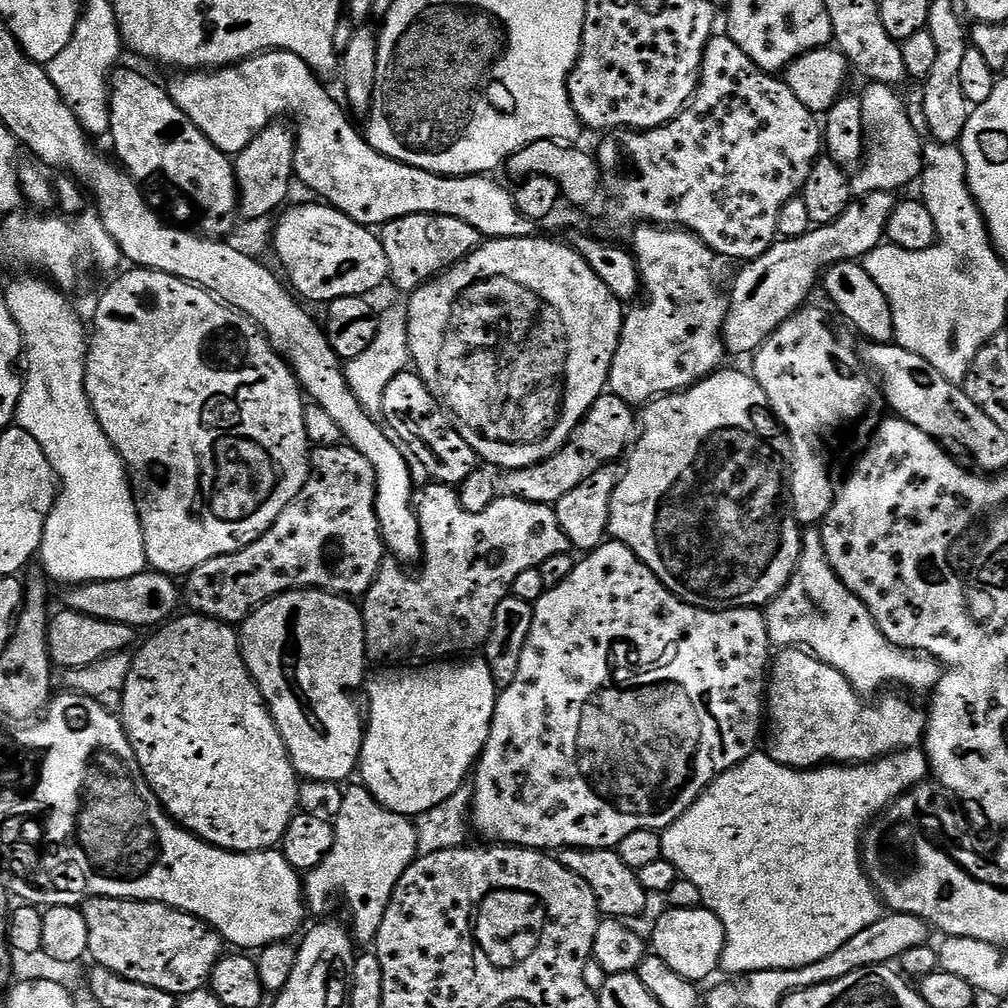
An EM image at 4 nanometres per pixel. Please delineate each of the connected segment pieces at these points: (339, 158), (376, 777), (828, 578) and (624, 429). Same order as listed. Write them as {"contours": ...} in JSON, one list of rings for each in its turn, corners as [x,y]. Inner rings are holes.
{"contours":[[[[261,52],[259,56],[251,56],[249,60],[239,60],[237,64],[229,64],[226,68],[218,68],[215,70],[188,70],[183,74],[176,74],[172,81],[166,84],[168,97],[183,110],[186,118],[190,118],[190,122],[194,122],[194,126],[198,126],[198,130],[202,130],[202,134],[206,134],[206,138],[210,138],[210,142],[214,146],[218,146],[218,150],[229,154],[238,154],[246,145],[255,138],[263,128],[270,123],[279,121],[289,112],[290,115],[296,116],[296,124],[294,123],[294,131],[296,133],[296,153],[294,154],[294,173],[295,179],[300,180],[312,192],[317,192],[319,199],[323,203],[330,204],[337,208],[342,214],[346,214],[346,218],[350,218],[354,222],[364,225],[365,228],[375,229],[377,226],[389,224],[391,220],[397,220],[403,216],[413,216],[414,214],[430,214],[431,216],[449,216],[450,218],[458,218],[462,222],[466,222],[466,226],[474,226],[474,230],[478,230],[481,237],[491,238],[494,240],[505,240],[506,238],[522,238],[523,236],[534,236],[538,232],[537,221],[526,218],[518,210],[515,195],[511,191],[507,192],[498,181],[492,180],[488,174],[469,174],[467,176],[439,176],[433,172],[427,172],[421,168],[415,168],[409,164],[398,162],[394,158],[390,158],[386,154],[382,154],[378,150],[374,150],[368,144],[365,133],[360,132],[352,125],[353,117],[346,111],[345,105],[339,100],[336,101],[326,89],[323,88],[321,77],[313,72],[310,66],[306,66],[306,62],[302,62],[302,58],[298,58],[298,54],[293,52]]],[[[464,658],[459,662],[428,662],[423,666],[384,666],[381,667],[384,668],[381,672],[376,672],[373,676],[371,673],[367,677],[368,712],[366,708],[366,731],[364,733],[364,745],[360,751],[358,776],[364,787],[368,789],[368,793],[386,810],[397,812],[409,818],[415,818],[423,814],[423,812],[434,810],[434,806],[446,802],[446,798],[450,798],[450,794],[454,794],[459,788],[465,787],[467,780],[464,779],[467,776],[469,779],[470,773],[473,771],[480,755],[483,754],[484,747],[488,741],[498,695],[498,689],[492,677],[488,661],[483,658],[472,659],[476,658]]],[[[820,528],[803,529],[800,557],[790,582],[766,608],[768,639],[776,646],[799,646],[822,662],[834,666],[861,694],[879,693],[883,684],[893,680],[908,688],[935,689],[942,675],[939,660],[925,658],[911,650],[899,648],[874,622],[870,610],[834,574],[822,546]]],[[[600,396],[592,409],[584,415],[584,421],[572,431],[571,438],[564,443],[560,452],[555,452],[550,458],[529,468],[505,471],[501,475],[504,477],[499,477],[498,480],[499,491],[505,496],[513,496],[526,502],[556,505],[563,496],[570,494],[570,490],[574,490],[574,486],[586,482],[586,478],[590,478],[594,470],[604,464],[619,461],[619,456],[623,457],[629,451],[638,428],[637,417],[636,420],[632,417],[632,408],[633,405],[629,401],[617,396]]]]}

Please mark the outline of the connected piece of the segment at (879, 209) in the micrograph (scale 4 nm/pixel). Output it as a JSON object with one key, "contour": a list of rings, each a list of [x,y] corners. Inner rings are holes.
{"contour":[[[896,192],[867,193],[865,197],[853,199],[834,222],[813,227],[812,231],[793,240],[777,239],[766,254],[747,261],[730,291],[728,317],[724,320],[725,349],[736,356],[755,353],[778,326],[809,303],[808,295],[818,288],[822,270],[847,260],[863,261],[885,243],[890,214],[894,214],[897,203]]]}

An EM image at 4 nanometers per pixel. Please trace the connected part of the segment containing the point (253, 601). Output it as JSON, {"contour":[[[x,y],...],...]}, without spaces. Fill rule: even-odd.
{"contour":[[[347,442],[325,448],[316,446],[310,452],[306,486],[302,486],[286,510],[278,514],[274,526],[270,526],[270,530],[250,546],[234,554],[210,558],[210,562],[202,562],[202,566],[187,573],[185,584],[182,584],[182,600],[192,607],[189,609],[193,613],[239,626],[266,601],[298,588],[319,588],[321,592],[349,598],[363,597],[385,559],[386,549],[376,513],[376,475],[370,462]]]}

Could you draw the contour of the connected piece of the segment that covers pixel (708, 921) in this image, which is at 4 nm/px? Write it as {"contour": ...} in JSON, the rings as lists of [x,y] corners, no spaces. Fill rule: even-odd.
{"contour":[[[703,906],[664,910],[652,928],[652,940],[650,936],[651,951],[662,958],[662,962],[666,962],[674,974],[682,974],[682,978],[693,982],[701,982],[718,972],[725,942],[722,922],[718,922],[716,915]]]}

